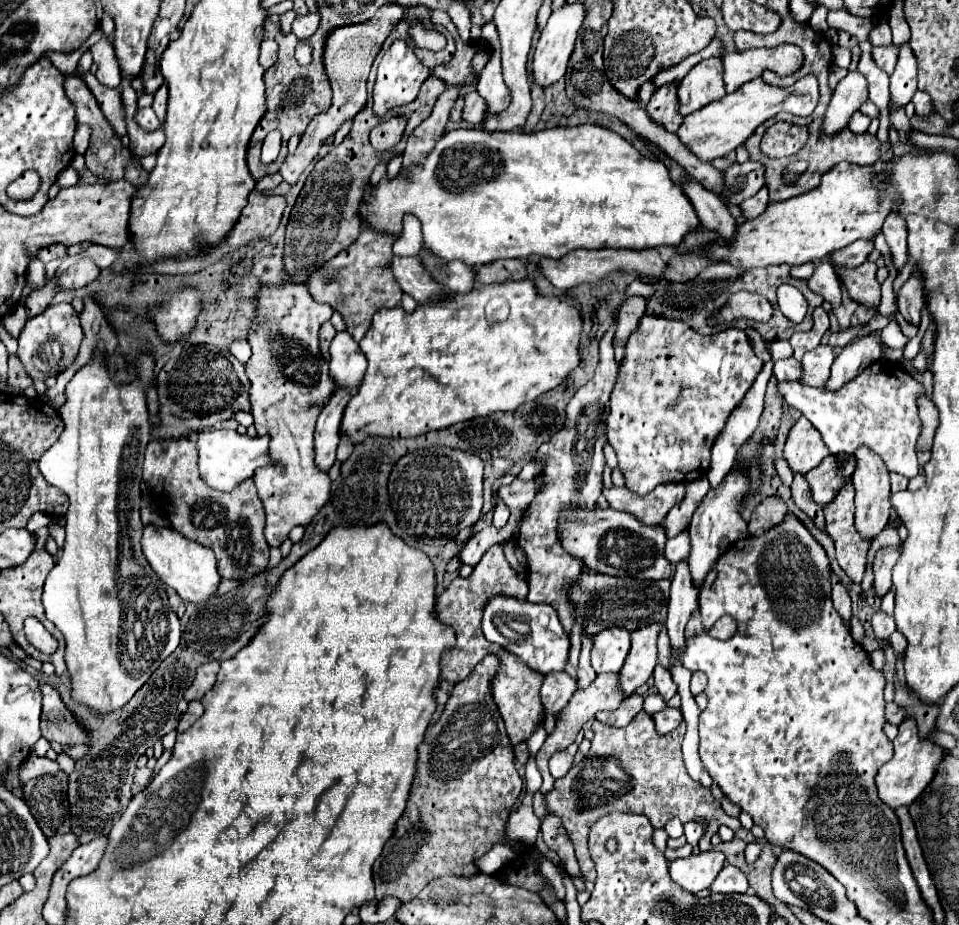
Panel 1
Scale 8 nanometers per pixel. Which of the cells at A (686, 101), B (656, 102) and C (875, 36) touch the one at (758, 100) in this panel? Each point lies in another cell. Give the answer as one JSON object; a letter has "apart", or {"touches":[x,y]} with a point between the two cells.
{"A":{"touches":[706,105]},"B":{"touches":[680,125]},"C":"apart"}

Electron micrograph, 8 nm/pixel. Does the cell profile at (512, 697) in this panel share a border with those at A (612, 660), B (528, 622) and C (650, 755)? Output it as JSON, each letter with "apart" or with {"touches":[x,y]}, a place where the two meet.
{"A":"apart","B":{"touches":[530,667]},"C":"apart"}

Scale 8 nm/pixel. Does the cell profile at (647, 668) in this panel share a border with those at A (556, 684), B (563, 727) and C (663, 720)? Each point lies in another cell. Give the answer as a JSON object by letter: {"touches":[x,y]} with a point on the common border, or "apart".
{"A":"apart","B":{"touches":[620,685]},"C":"apart"}

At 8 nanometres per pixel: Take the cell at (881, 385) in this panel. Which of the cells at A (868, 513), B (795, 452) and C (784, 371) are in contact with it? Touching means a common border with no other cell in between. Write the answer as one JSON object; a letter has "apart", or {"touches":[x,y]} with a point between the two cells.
{"A":{"touches":[875,453]},"B":{"touches":[818,432]},"C":{"touches":[789,380]}}

